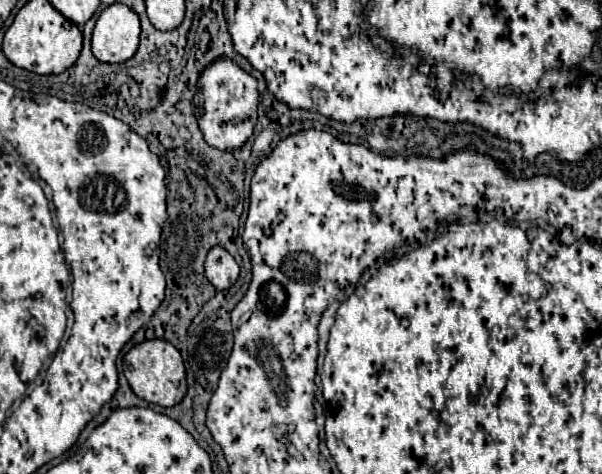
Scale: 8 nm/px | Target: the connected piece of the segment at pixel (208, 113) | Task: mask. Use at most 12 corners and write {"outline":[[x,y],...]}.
{"outline":[[218,59],[202,73],[204,141],[240,149],[256,125],[256,79]]}

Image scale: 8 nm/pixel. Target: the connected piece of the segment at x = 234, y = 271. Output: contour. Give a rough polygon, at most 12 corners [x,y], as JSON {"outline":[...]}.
{"outline":[[222,247],[206,257],[206,277],[230,289],[240,275],[236,259]]}

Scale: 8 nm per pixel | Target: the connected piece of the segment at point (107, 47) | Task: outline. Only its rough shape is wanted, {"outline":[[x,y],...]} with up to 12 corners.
{"outline":[[106,7],[96,21],[98,61],[122,63],[136,53],[138,15]]}

